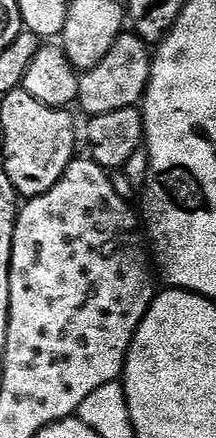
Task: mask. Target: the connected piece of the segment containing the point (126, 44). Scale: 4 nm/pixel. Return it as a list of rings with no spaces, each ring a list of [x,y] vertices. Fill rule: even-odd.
[[[123,31],[112,43],[108,55],[79,76],[77,108],[82,108],[86,115],[97,115],[137,106],[142,100],[151,60],[147,42],[133,32]]]

